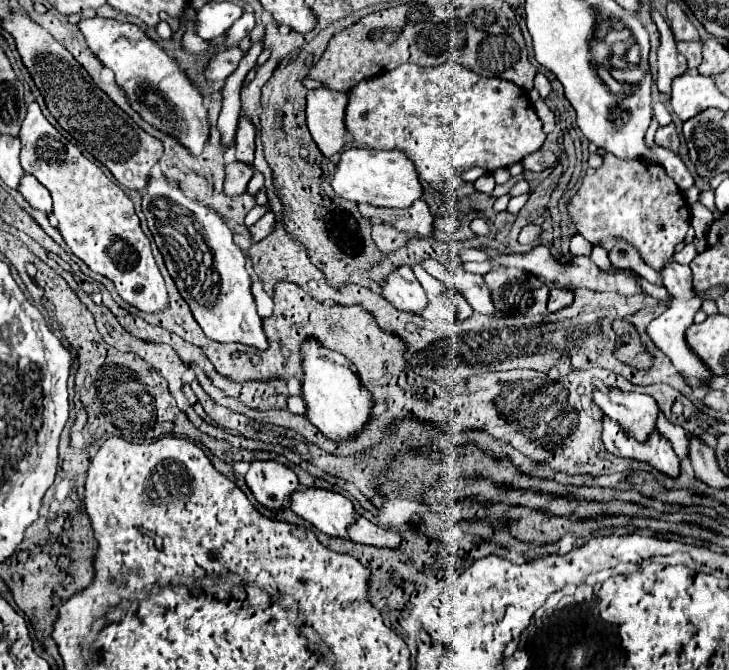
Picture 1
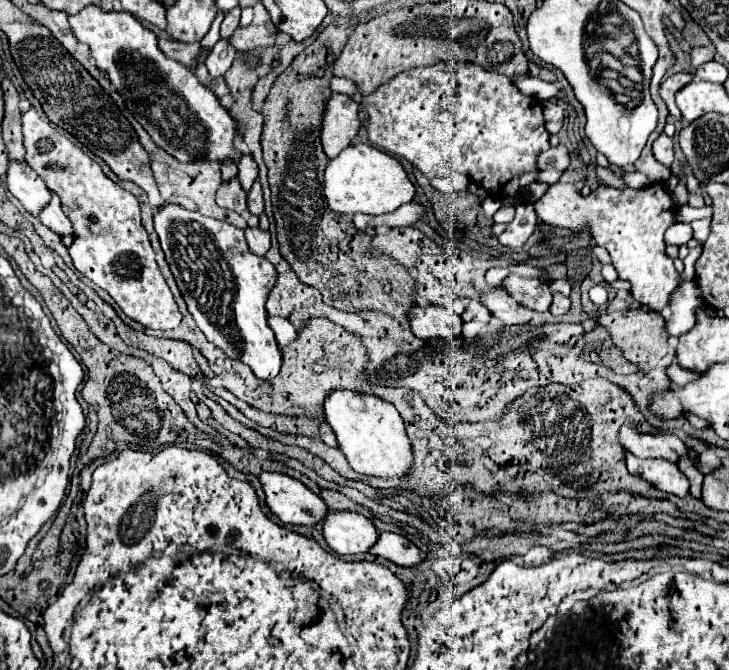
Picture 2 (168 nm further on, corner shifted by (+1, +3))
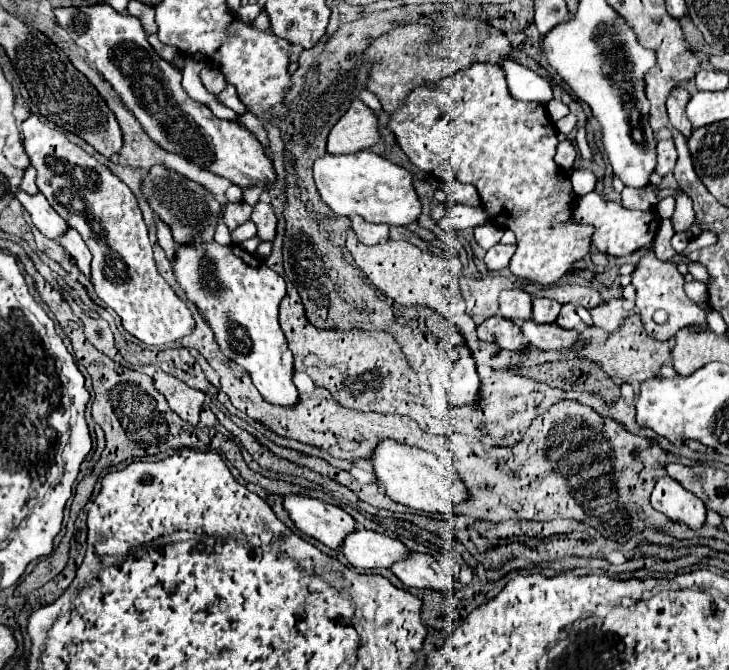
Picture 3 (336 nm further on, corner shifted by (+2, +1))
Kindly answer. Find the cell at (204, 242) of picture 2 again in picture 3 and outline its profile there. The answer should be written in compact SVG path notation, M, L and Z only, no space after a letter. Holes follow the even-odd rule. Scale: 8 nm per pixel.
M214 240L176 244L172 266L176 282L186 298L198 306L222 354L250 374L268 402L292 406L298 398L298 390L292 384L294 360L278 324L278 304L286 296L284 278L242 246L222 246Z

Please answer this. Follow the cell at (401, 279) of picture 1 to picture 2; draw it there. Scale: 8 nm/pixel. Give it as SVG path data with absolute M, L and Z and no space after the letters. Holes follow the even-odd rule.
M417 304L411 308L411 330L417 338L423 338L425 342L431 340L453 342L461 338L461 328L463 328L461 316L441 306Z

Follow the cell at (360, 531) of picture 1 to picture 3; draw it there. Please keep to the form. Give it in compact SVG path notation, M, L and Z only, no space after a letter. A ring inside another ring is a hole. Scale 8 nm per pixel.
M408 552L406 558L398 560L398 564L392 564L390 568L404 586L414 588L434 588L442 590L446 594L452 592L452 576L442 572L438 562L432 558L432 554L422 552Z

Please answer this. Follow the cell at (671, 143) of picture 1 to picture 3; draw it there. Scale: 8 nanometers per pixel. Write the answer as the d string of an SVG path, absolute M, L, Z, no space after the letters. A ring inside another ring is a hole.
M660 140L658 146L656 146L656 154L658 154L656 172L660 176L672 172L674 170L674 164L676 164L676 148L674 148L674 142L672 140Z

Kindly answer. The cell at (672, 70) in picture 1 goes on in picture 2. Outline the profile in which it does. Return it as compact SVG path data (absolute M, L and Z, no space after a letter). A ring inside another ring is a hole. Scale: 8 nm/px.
M673 74L673 76L669 76L667 80L663 80L663 84L661 84L661 88L659 88L661 98L665 100L671 116L673 116L675 120L679 120L679 122L681 122L681 114L679 114L679 108L677 108L677 104L675 104L675 94L677 94L677 90L681 90L681 88L683 88L685 84L689 84L691 80L693 80L693 74Z

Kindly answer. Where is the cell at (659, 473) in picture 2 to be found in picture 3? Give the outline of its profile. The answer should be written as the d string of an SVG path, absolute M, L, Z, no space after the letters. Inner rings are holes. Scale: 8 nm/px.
M660 476L652 490L652 506L664 512L670 520L688 524L690 528L700 528L706 520L706 506L698 496L682 488L674 478Z

